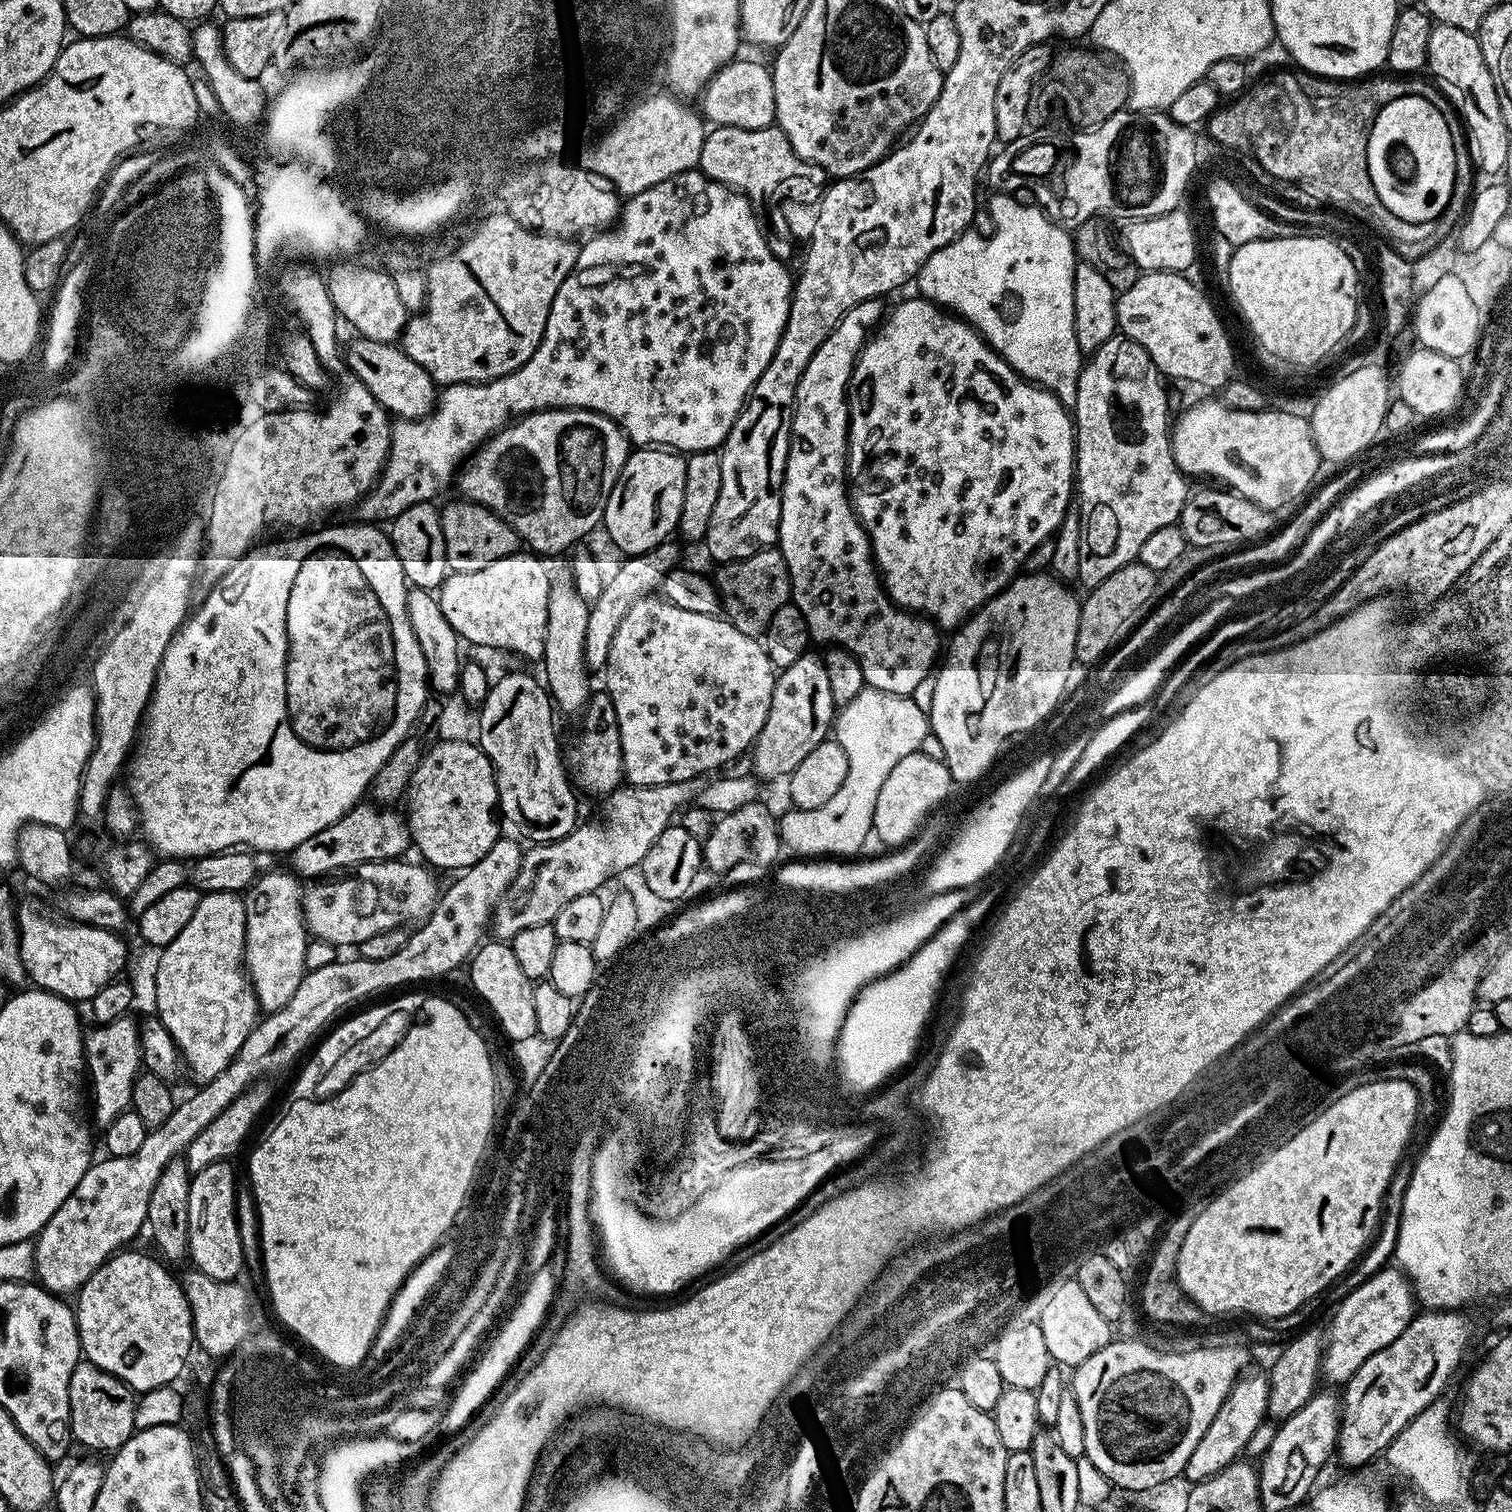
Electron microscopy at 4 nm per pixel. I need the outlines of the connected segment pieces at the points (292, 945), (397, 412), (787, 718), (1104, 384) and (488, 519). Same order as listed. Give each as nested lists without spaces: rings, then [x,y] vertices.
[[[288,870],[263,876],[264,873],[243,893],[246,906],[244,967],[257,1005],[270,1013],[284,1006],[298,990],[306,971],[304,959],[310,933],[304,927],[301,881]]]
[[[363,338],[354,339],[346,351],[346,368],[359,383],[374,394],[384,411],[402,420],[423,420],[436,406],[438,385],[422,366],[406,355],[395,343],[384,343]]]
[[[812,650],[805,652],[802,658],[798,658],[798,662],[794,662],[790,667],[783,669],[776,677],[776,685],[770,702],[770,710],[766,714],[766,722],[757,734],[755,745],[750,752],[752,764],[756,767],[754,769],[755,775],[761,781],[780,779],[783,781],[785,778],[791,777],[792,771],[798,766],[798,762],[802,762],[802,758],[806,758],[806,754],[810,754],[810,750],[814,750],[814,746],[818,746],[823,740],[829,739],[830,729],[834,724],[830,678],[826,678],[826,666],[823,659],[819,655],[815,656],[814,652]]]
[[[1123,334],[1111,336],[1109,340],[1091,353],[1092,360],[1083,365],[1080,370],[1080,381],[1076,387],[1076,403],[1074,405],[1074,427],[1076,430],[1076,474],[1074,477],[1074,492],[1078,497],[1078,511],[1080,513],[1080,553],[1078,554],[1078,580],[1085,584],[1085,589],[1091,590],[1097,588],[1110,574],[1122,570],[1122,566],[1133,563],[1139,557],[1142,545],[1154,530],[1162,530],[1162,526],[1176,524],[1180,519],[1180,511],[1184,508],[1184,503],[1190,498],[1188,492],[1189,481],[1185,473],[1176,467],[1176,459],[1172,453],[1172,438],[1170,435],[1170,416],[1168,420],[1168,396],[1164,393],[1165,381],[1162,379],[1162,373],[1156,369],[1156,364],[1146,354],[1138,342],[1128,339]]]
[[[456,498],[453,504],[441,507],[439,514],[442,538],[446,542],[446,558],[452,572],[474,574],[474,570],[482,570],[498,558],[512,556],[521,547],[522,541],[516,531],[501,516],[495,516],[480,504]]]

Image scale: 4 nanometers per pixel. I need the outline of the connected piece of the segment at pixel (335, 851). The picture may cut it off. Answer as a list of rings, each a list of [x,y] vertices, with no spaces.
[[[372,802],[357,804],[345,816],[338,818],[338,822],[326,826],[326,830],[318,830],[318,834],[306,838],[306,842],[292,849],[291,871],[300,878],[324,878],[341,870],[355,869],[361,864],[374,864],[381,860],[403,857],[404,851],[412,844],[412,833],[407,819],[403,815],[399,816],[396,810],[395,807],[377,806]]]

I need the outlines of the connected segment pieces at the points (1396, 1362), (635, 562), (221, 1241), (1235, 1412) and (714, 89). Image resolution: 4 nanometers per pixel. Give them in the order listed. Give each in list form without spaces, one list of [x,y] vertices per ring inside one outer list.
[[[1428,1310],[1417,1315],[1378,1354],[1370,1354],[1362,1366],[1343,1385],[1344,1400],[1339,1405],[1340,1410],[1340,1432],[1336,1435],[1336,1452],[1340,1460],[1350,1467],[1356,1468],[1359,1464],[1368,1464],[1376,1455],[1387,1453],[1392,1439],[1409,1424],[1418,1413],[1435,1401],[1440,1391],[1448,1384],[1448,1379],[1456,1370],[1468,1343],[1472,1340],[1472,1320],[1464,1310]]]
[[[665,542],[641,556],[628,556],[623,561],[618,574],[604,583],[600,596],[591,605],[586,626],[586,642],[584,643],[584,663],[589,669],[600,670],[608,663],[610,646],[614,642],[614,634],[618,634],[618,626],[622,626],[622,618],[626,618],[626,610],[644,595],[651,593],[664,579],[666,573],[681,563],[680,548],[673,542]]]
[[[219,1160],[217,1164],[211,1164],[203,1168],[201,1172],[195,1173],[191,1177],[190,1186],[190,1228],[188,1230],[188,1256],[191,1263],[202,1274],[210,1274],[210,1278],[215,1280],[236,1280],[239,1277],[240,1267],[244,1264],[244,1244],[240,1241],[240,1224],[236,1221],[236,1176],[232,1173],[231,1163],[228,1160]]]
[[[1241,1375],[1233,1384],[1218,1414],[1214,1414],[1214,1422],[1210,1422],[1198,1446],[1194,1446],[1194,1454],[1190,1454],[1182,1473],[1188,1481],[1208,1480],[1228,1465],[1237,1463],[1241,1459],[1246,1442],[1250,1442],[1250,1434],[1254,1434],[1254,1430],[1258,1430],[1258,1426],[1265,1423],[1268,1413],[1268,1376],[1248,1375]]]
[[[737,58],[725,68],[719,68],[712,80],[704,87],[702,101],[705,121],[726,128],[770,128],[776,118],[774,82],[769,65],[756,60]]]

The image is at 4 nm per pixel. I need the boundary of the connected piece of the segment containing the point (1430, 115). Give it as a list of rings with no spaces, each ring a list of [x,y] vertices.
[[[1417,94],[1415,96],[1403,96],[1394,102],[1390,102],[1376,116],[1374,126],[1368,135],[1368,173],[1374,182],[1374,190],[1378,194],[1378,198],[1382,198],[1384,203],[1385,213],[1394,215],[1404,224],[1426,224],[1436,220],[1444,210],[1444,207],[1454,198],[1454,193],[1457,191],[1456,179],[1458,173],[1456,170],[1456,155],[1454,154],[1454,146],[1450,143],[1448,127],[1446,127],[1446,118],[1442,118],[1442,114],[1438,114],[1438,110],[1427,95]]]

